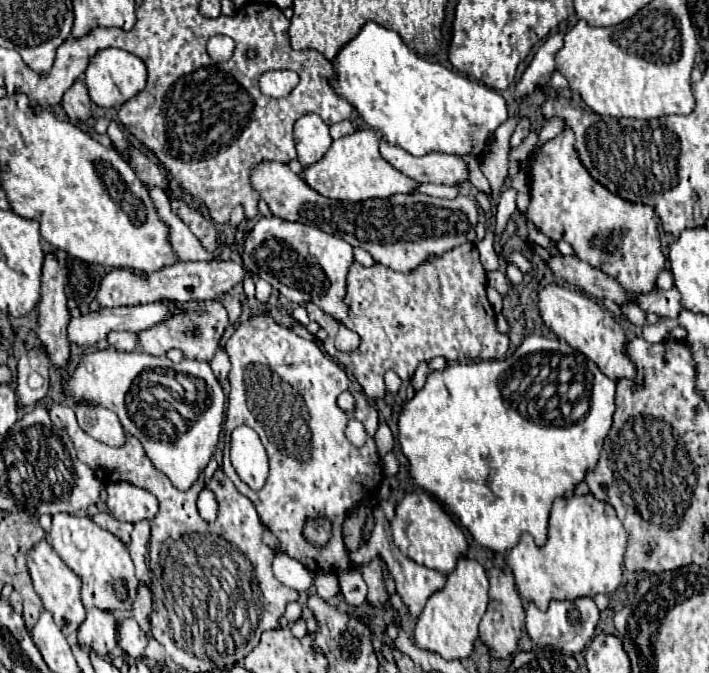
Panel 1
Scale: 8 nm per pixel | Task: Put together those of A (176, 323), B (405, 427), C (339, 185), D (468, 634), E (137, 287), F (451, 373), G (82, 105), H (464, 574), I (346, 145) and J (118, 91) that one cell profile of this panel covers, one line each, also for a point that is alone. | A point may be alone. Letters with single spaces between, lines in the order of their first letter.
A
B F
C I
D H
E
G
J

